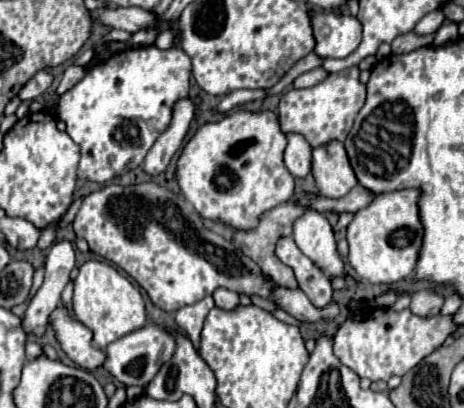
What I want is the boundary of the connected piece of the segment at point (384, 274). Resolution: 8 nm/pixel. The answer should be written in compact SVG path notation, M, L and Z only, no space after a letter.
M403 188L395 192L385 192L375 196L375 200L363 210L355 212L355 218L347 226L349 242L349 264L357 270L363 280L371 284L395 284L415 270L415 260L419 260L419 244L423 244L423 222L419 220L419 188Z

